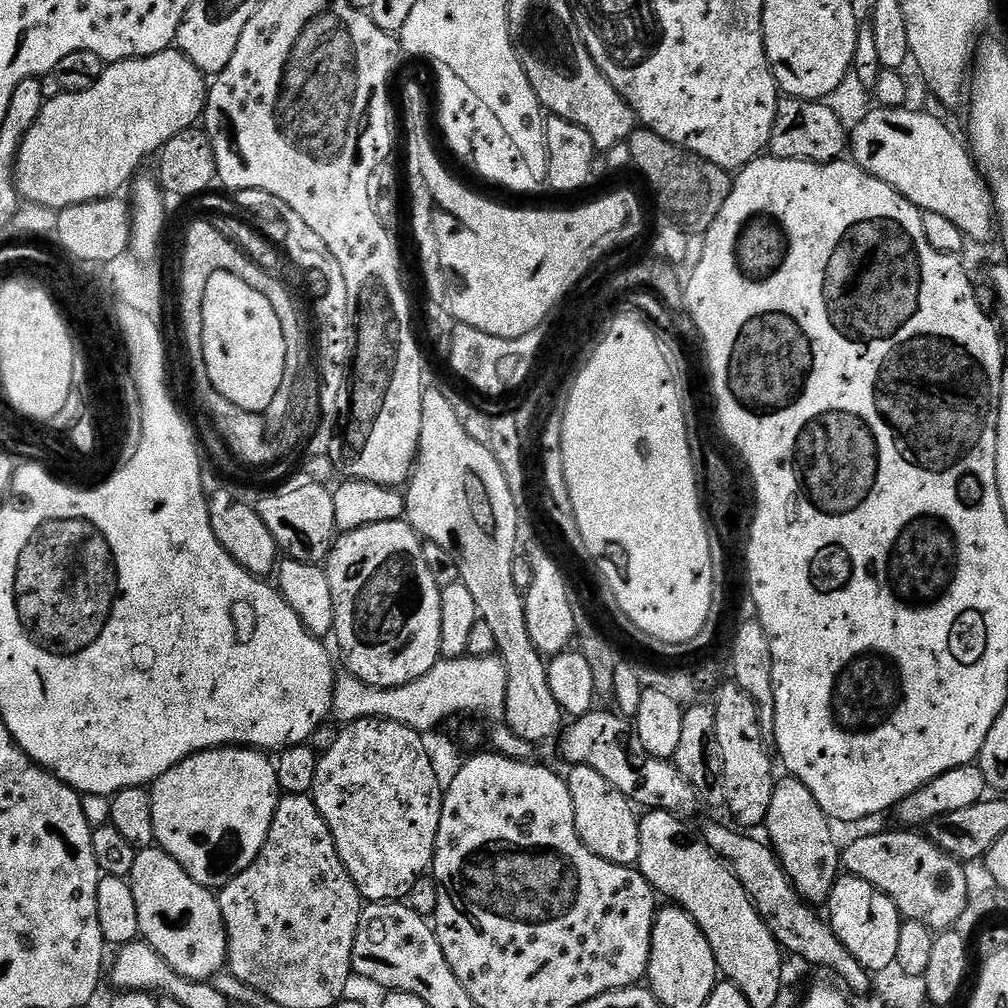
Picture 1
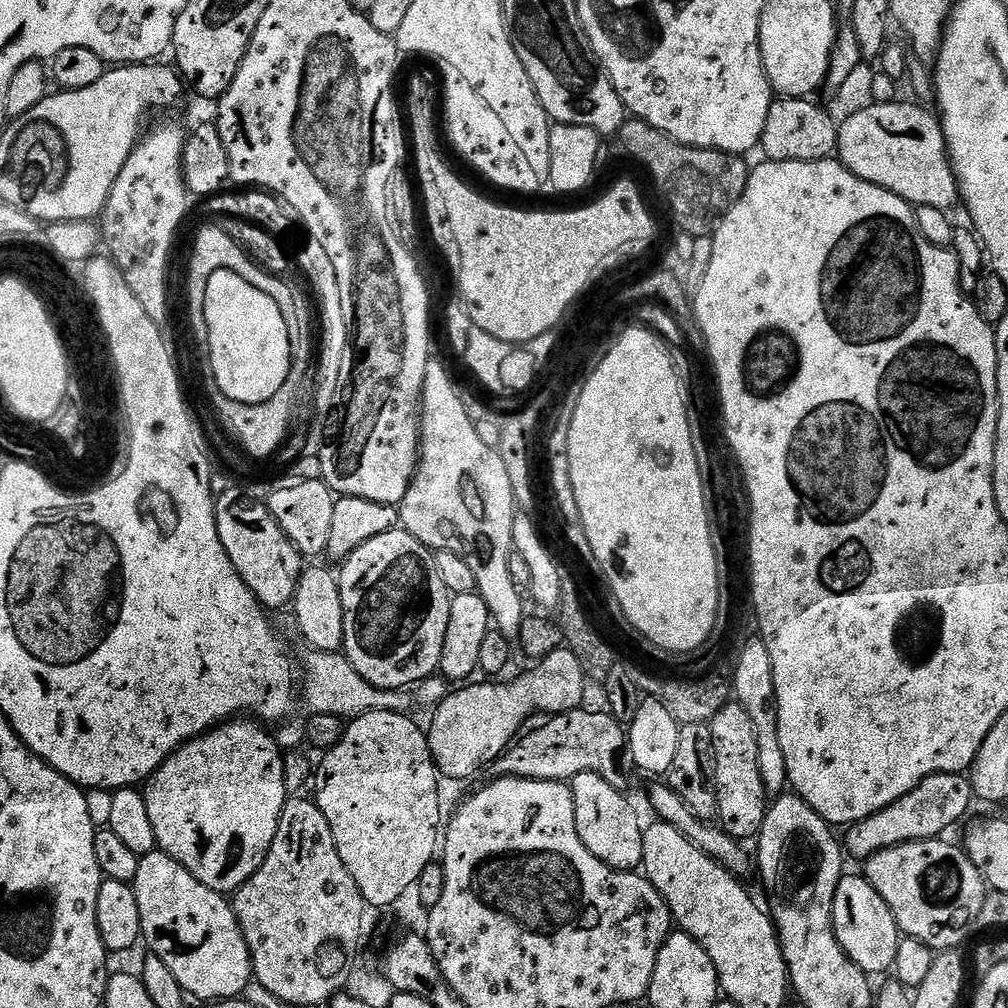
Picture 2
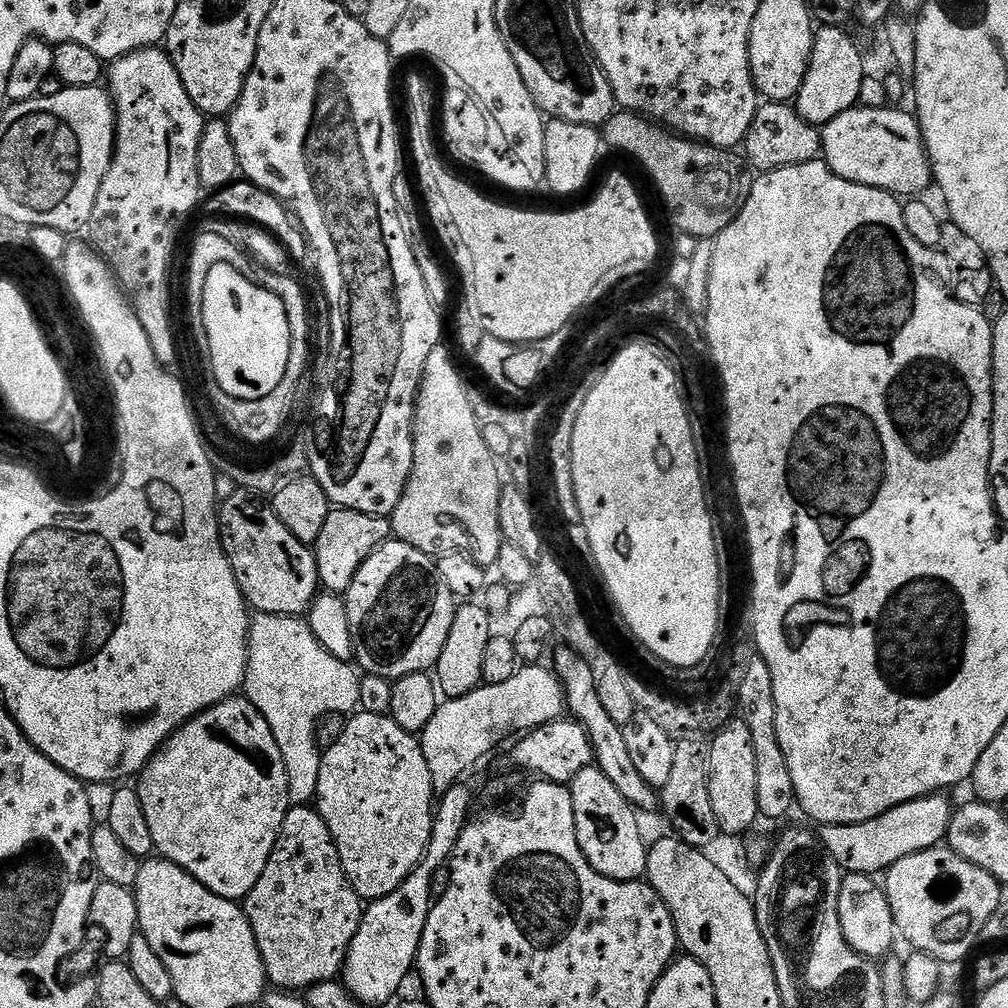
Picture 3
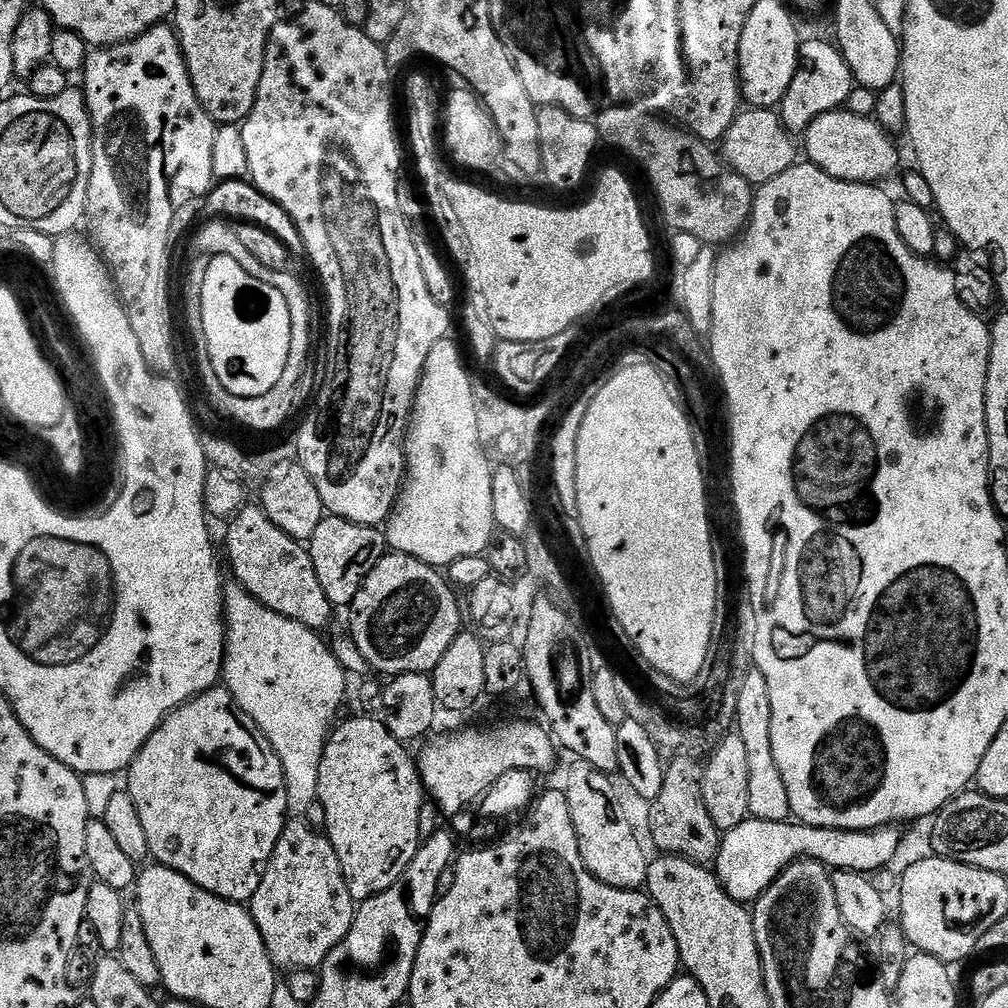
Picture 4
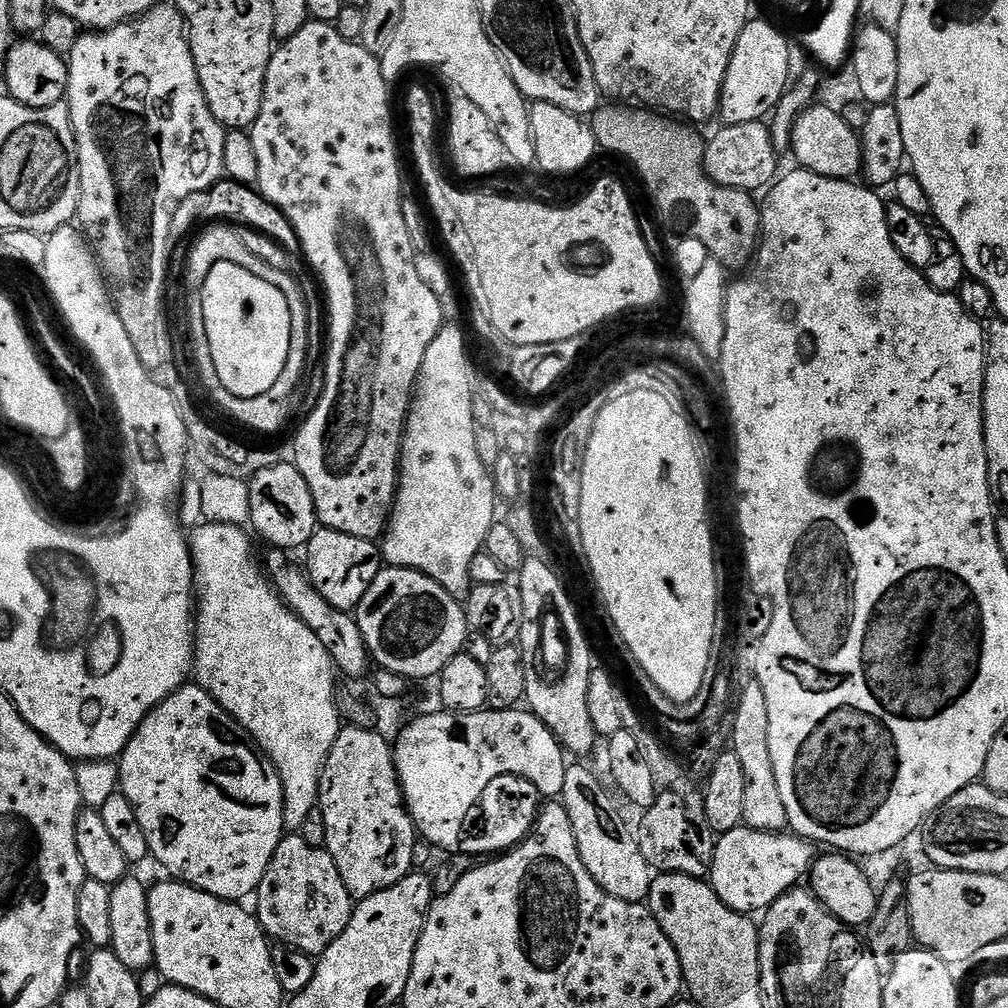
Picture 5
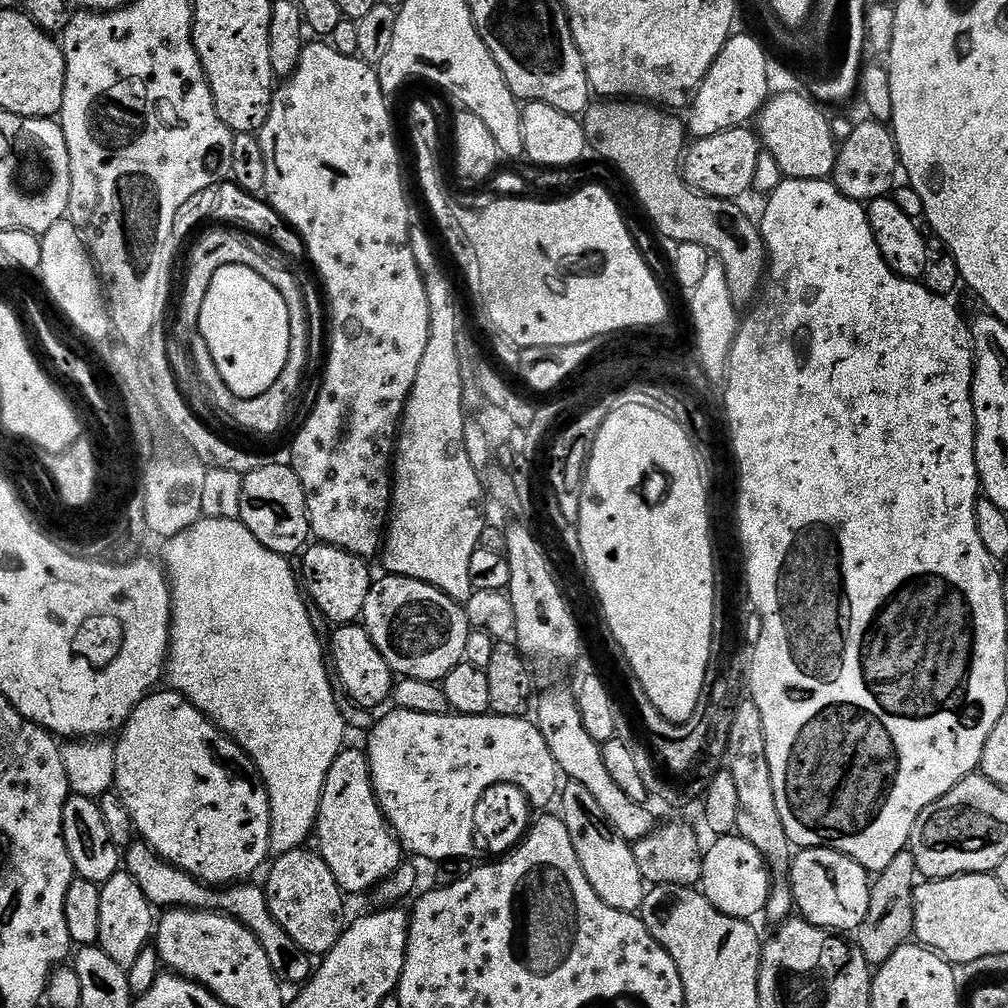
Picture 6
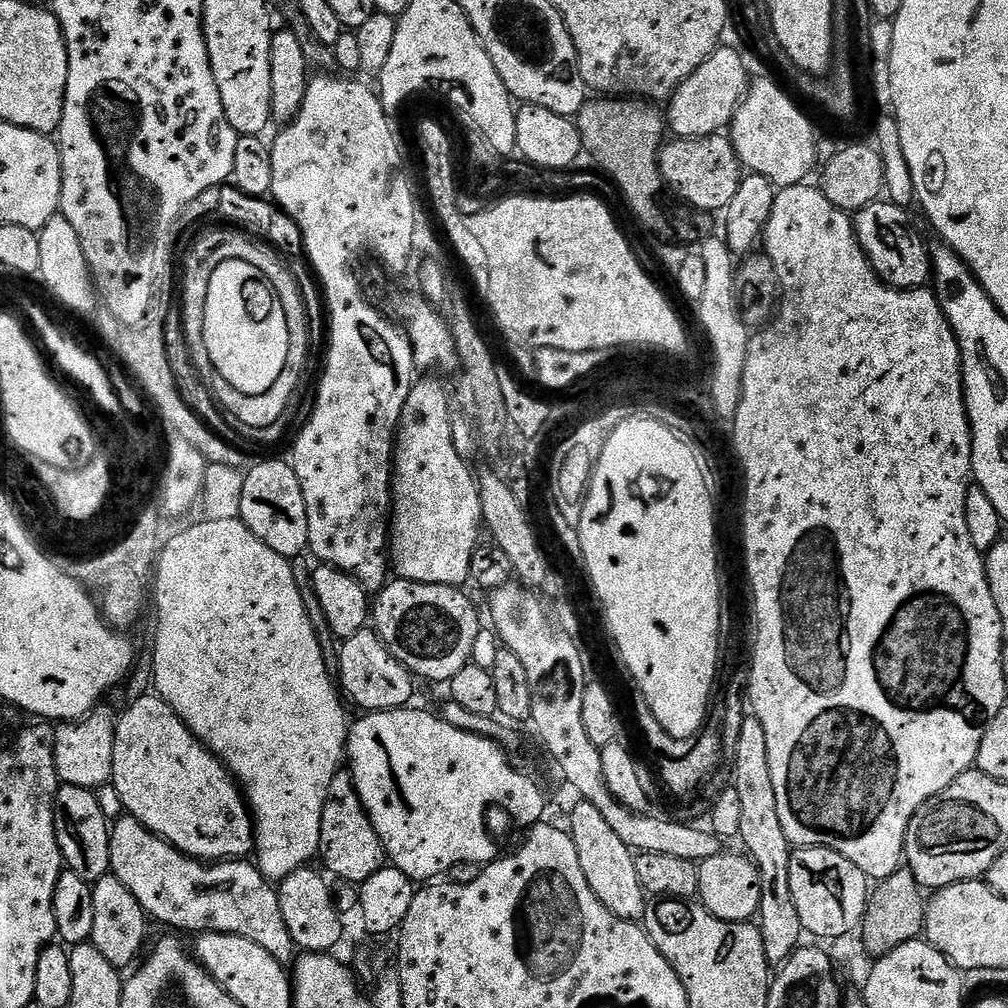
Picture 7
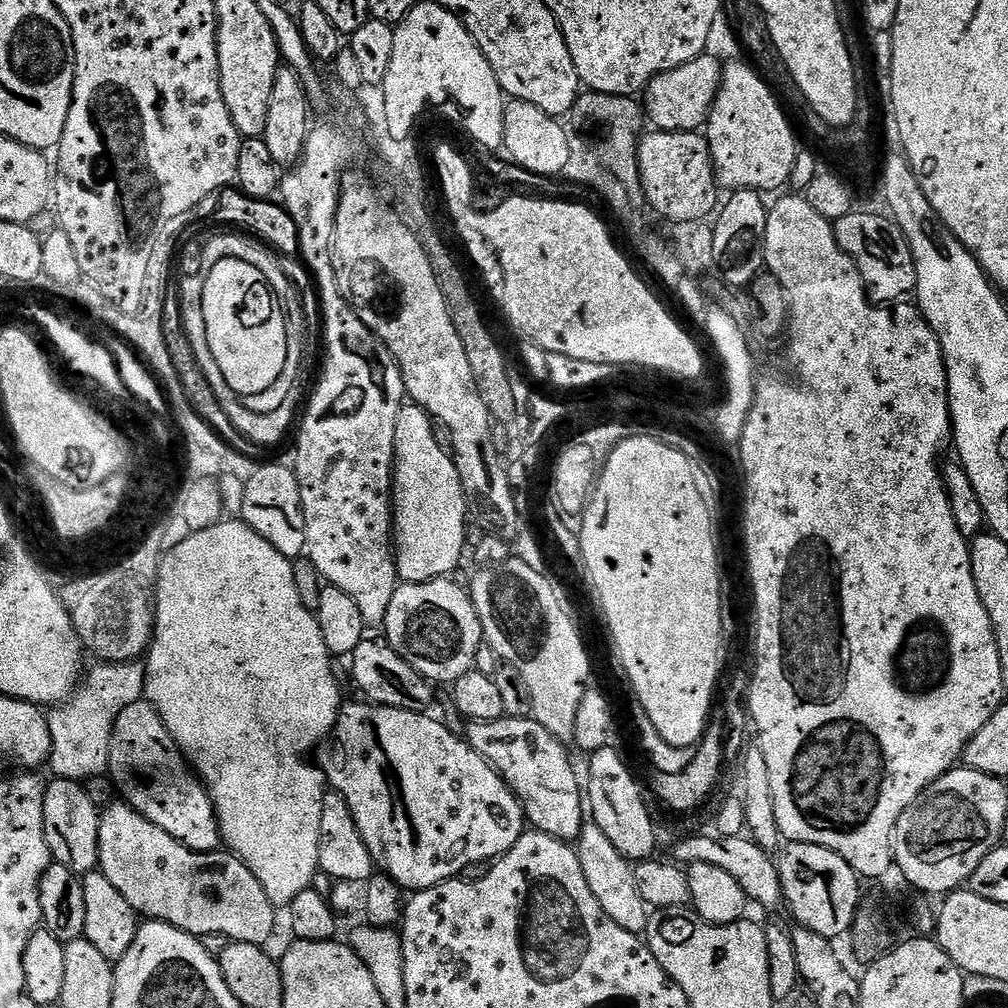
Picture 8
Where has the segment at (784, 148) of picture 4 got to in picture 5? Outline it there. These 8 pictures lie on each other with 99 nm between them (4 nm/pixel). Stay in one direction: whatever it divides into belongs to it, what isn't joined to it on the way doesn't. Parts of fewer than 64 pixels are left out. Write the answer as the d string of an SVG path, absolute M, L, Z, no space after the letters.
M755 120L754 122L742 122L741 124L729 124L721 127L721 132L713 140L709 139L704 146L704 169L708 179L718 186L726 186L743 192L759 193L758 190L767 189L777 179L776 161L778 155L774 142L771 140L771 130L767 123Z

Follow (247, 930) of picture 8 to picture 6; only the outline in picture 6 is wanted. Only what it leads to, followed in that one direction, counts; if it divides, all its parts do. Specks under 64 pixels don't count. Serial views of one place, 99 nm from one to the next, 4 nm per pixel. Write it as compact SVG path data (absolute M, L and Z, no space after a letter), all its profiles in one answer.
M133 842L126 848L126 871L142 886L142 894L160 910L171 910L173 908L191 908L193 910L207 910L209 912L222 912L225 916L234 916L241 920L244 925L252 931L262 942L262 950L266 950L266 958L278 962L278 975L281 985L296 984L303 986L312 978L314 971L313 957L309 956L282 926L270 914L268 905L268 894L263 887L260 888L256 882L241 882L231 886L209 886L201 884L195 880L188 872L183 872L181 868L176 868L169 864L160 855L143 842Z

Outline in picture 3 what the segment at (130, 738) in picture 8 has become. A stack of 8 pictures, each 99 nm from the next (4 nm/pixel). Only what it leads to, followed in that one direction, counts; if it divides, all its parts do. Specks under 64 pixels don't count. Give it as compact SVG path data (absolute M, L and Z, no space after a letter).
M243 695L229 696L228 699L210 706L206 711L200 712L192 720L185 722L170 739L150 758L143 772L139 773L138 793L141 798L142 811L146 816L146 823L150 828L155 851L161 857L174 862L182 870L186 870L206 890L218 894L227 900L244 901L258 886L258 878L262 878L262 870L266 870L266 862L270 862L270 854L278 842L278 834L282 830L282 822L286 822L286 814L290 807L288 798L288 779L286 778L286 762L282 762L282 750L278 750L278 742L274 742L274 734L262 718L262 714Z

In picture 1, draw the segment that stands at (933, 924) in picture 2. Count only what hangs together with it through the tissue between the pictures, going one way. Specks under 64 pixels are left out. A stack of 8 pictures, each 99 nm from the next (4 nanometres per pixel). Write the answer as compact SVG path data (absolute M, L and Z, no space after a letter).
M915 831L876 832L873 836L860 836L852 840L842 852L842 868L849 876L857 876L870 886L874 886L882 894L886 894L894 902L904 920L922 922L933 930L948 930L958 922L958 918L968 905L968 876L964 873L965 865L959 859L937 847L923 835L915 836Z

